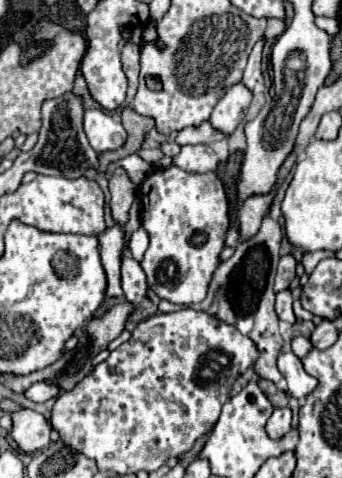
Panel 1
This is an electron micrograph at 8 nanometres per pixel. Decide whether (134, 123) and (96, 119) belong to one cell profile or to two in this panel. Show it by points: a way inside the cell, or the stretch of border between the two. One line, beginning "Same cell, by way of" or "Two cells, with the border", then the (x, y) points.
Two cells, with the border (98, 155), (101, 155), (103, 152), (118, 150), (126, 142), (128, 134), (125, 130), (125, 127), (123, 126), (121, 119), (118, 117)

